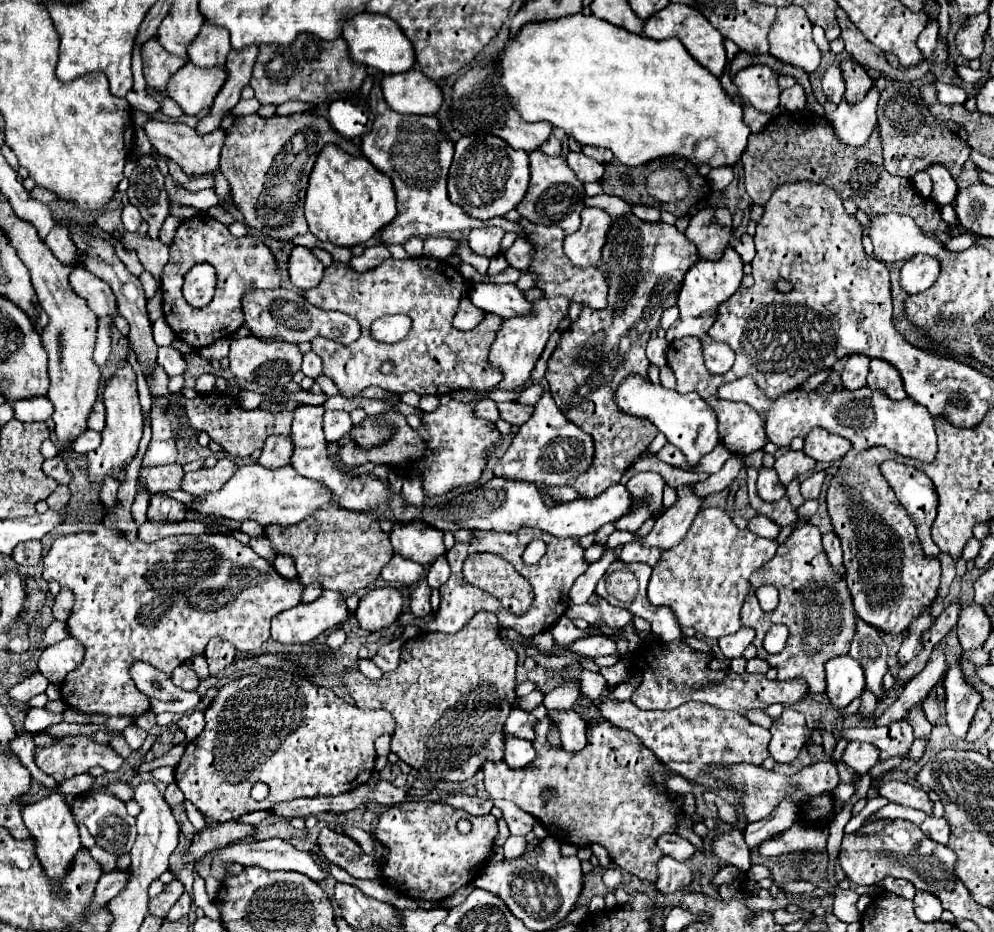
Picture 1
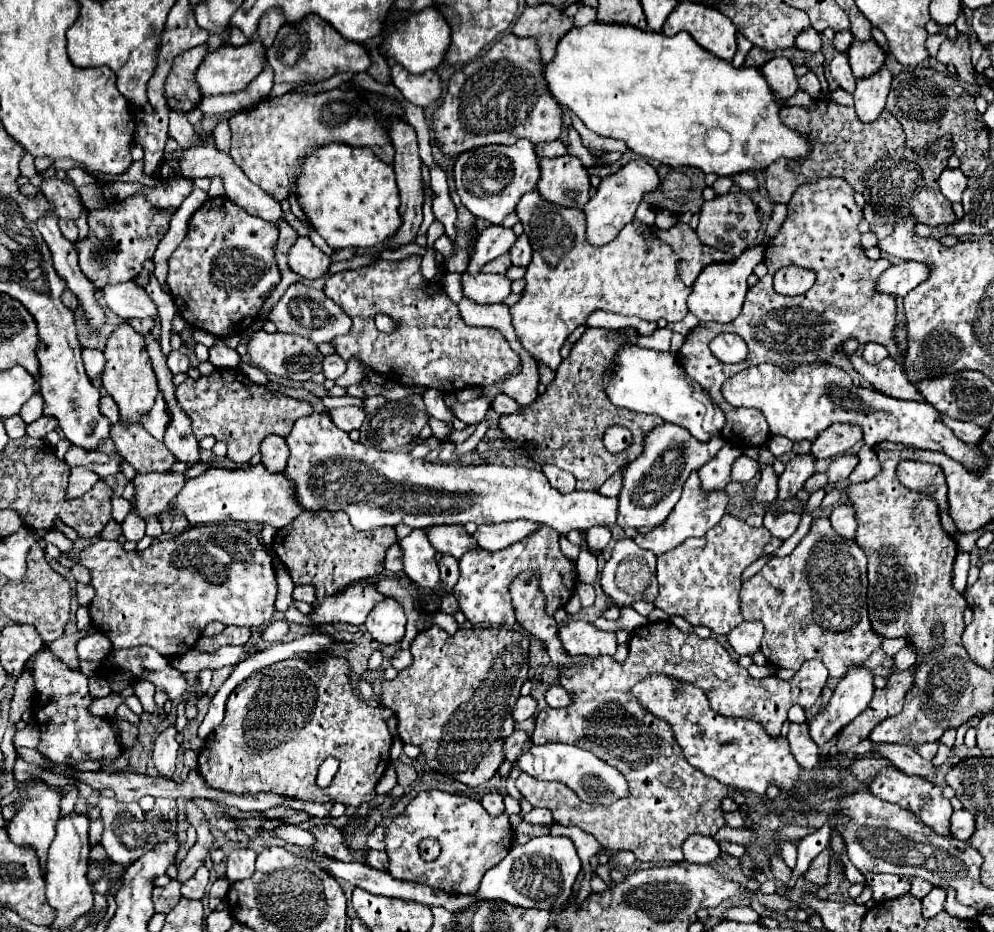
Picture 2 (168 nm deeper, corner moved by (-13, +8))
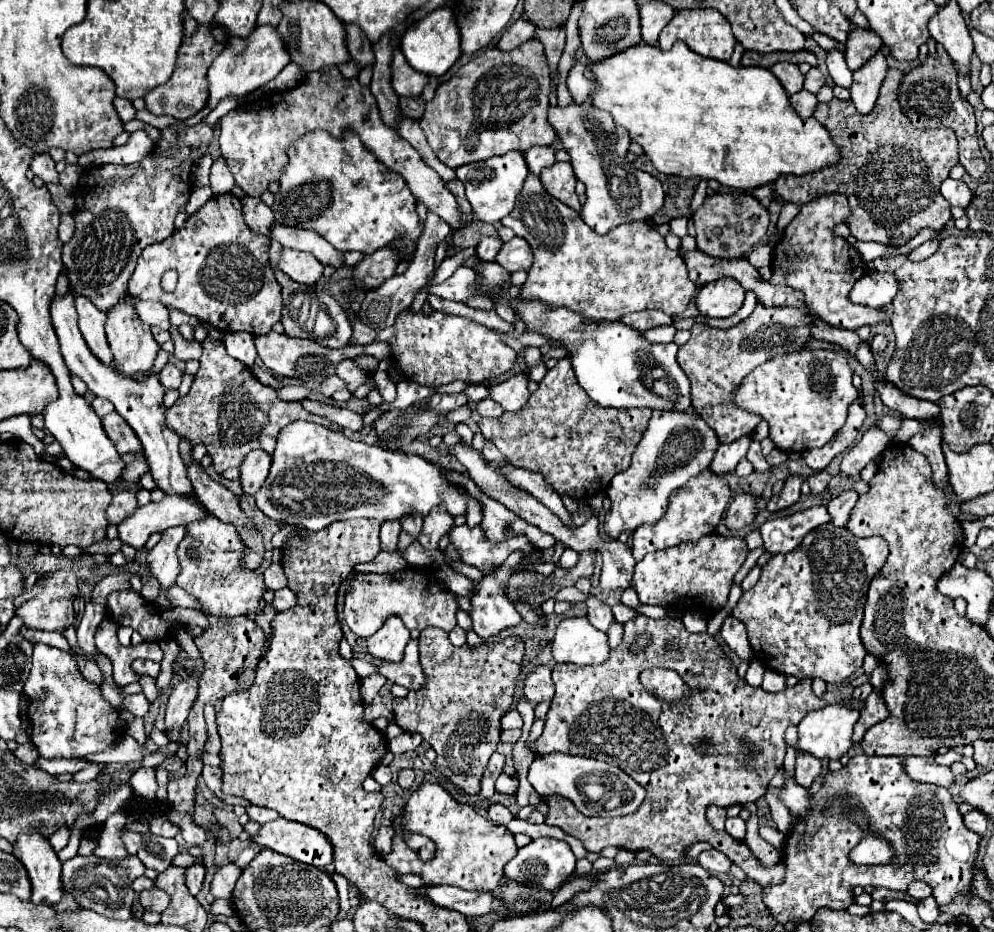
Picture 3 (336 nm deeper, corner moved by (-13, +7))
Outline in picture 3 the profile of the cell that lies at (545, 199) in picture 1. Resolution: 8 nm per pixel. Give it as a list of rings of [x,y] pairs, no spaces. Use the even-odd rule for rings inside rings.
[[[555,162],[553,166],[549,166],[549,170],[543,170],[539,174],[539,178],[551,196],[555,196],[557,200],[571,206],[577,212],[581,210],[581,204],[579,204],[579,198],[575,192],[577,178],[573,174],[571,162]]]

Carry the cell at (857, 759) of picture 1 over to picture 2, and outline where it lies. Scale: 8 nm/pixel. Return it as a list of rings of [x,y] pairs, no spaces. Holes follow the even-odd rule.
[[[877,745],[877,755],[889,759],[905,775],[917,775],[935,783],[935,765],[925,761],[915,749],[909,749],[907,745]]]

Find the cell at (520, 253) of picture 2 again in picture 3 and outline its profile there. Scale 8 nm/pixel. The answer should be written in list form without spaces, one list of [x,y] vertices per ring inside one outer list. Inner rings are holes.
[[[515,236],[513,240],[509,240],[509,242],[503,244],[503,248],[499,250],[495,262],[501,264],[509,272],[529,270],[531,262],[533,262],[533,252],[531,252],[529,244],[523,238]]]

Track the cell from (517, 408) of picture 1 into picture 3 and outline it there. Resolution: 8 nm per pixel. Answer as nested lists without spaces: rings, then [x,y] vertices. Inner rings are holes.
[[[485,398],[485,400],[481,400],[479,404],[477,404],[477,412],[481,414],[481,416],[489,416],[489,418],[499,418],[501,414],[503,414],[503,408],[495,402],[495,400],[491,400],[491,398]]]

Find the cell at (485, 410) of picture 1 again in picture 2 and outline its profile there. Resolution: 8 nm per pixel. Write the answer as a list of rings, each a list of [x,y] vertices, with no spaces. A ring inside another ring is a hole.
[[[447,393],[447,395],[443,397],[443,401],[445,401],[447,409],[451,409],[453,415],[455,415],[459,421],[467,423],[467,425],[477,425],[477,423],[481,423],[481,421],[485,419],[485,413],[489,411],[489,405],[491,405],[491,401],[485,399],[485,397],[477,397],[477,399],[473,399],[473,401],[459,403],[453,393]]]

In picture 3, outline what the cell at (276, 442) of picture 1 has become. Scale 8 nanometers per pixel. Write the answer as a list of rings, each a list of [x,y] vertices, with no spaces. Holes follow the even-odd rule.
[[[251,450],[241,464],[241,486],[245,494],[255,494],[269,476],[271,456],[265,450]]]

